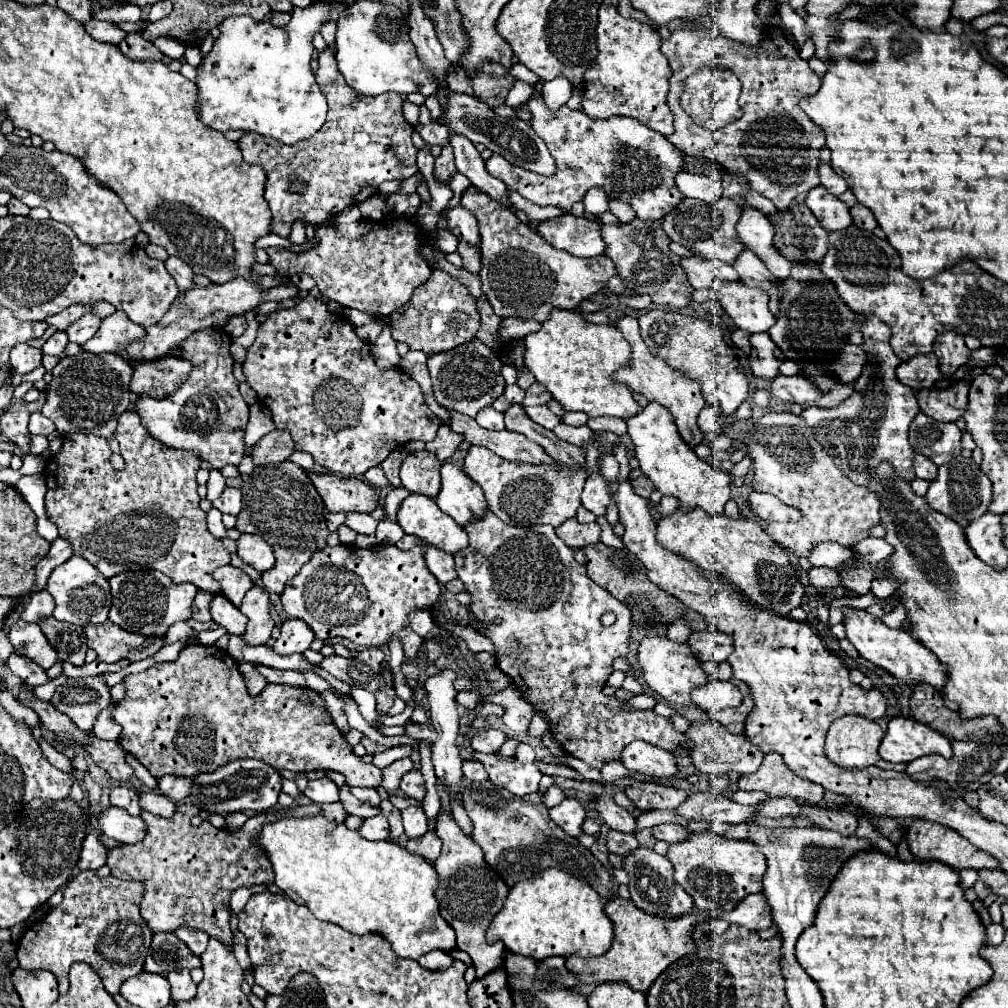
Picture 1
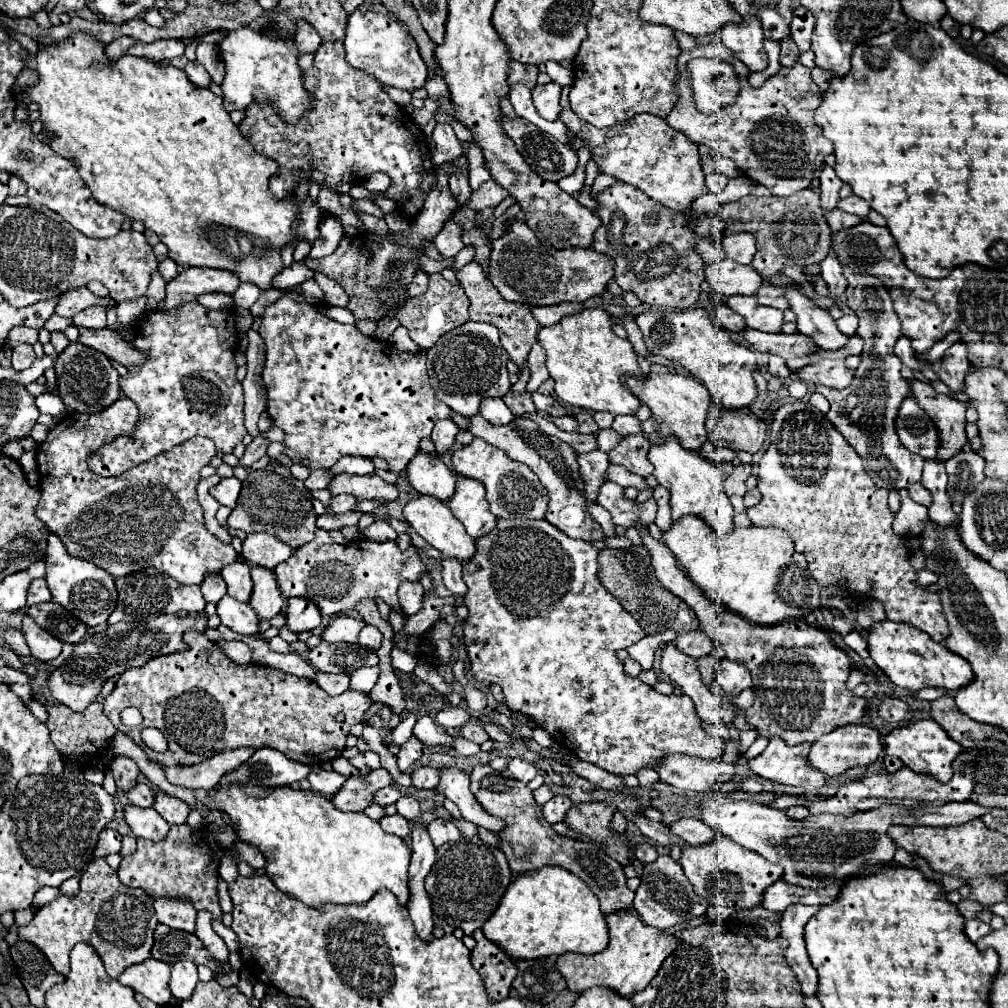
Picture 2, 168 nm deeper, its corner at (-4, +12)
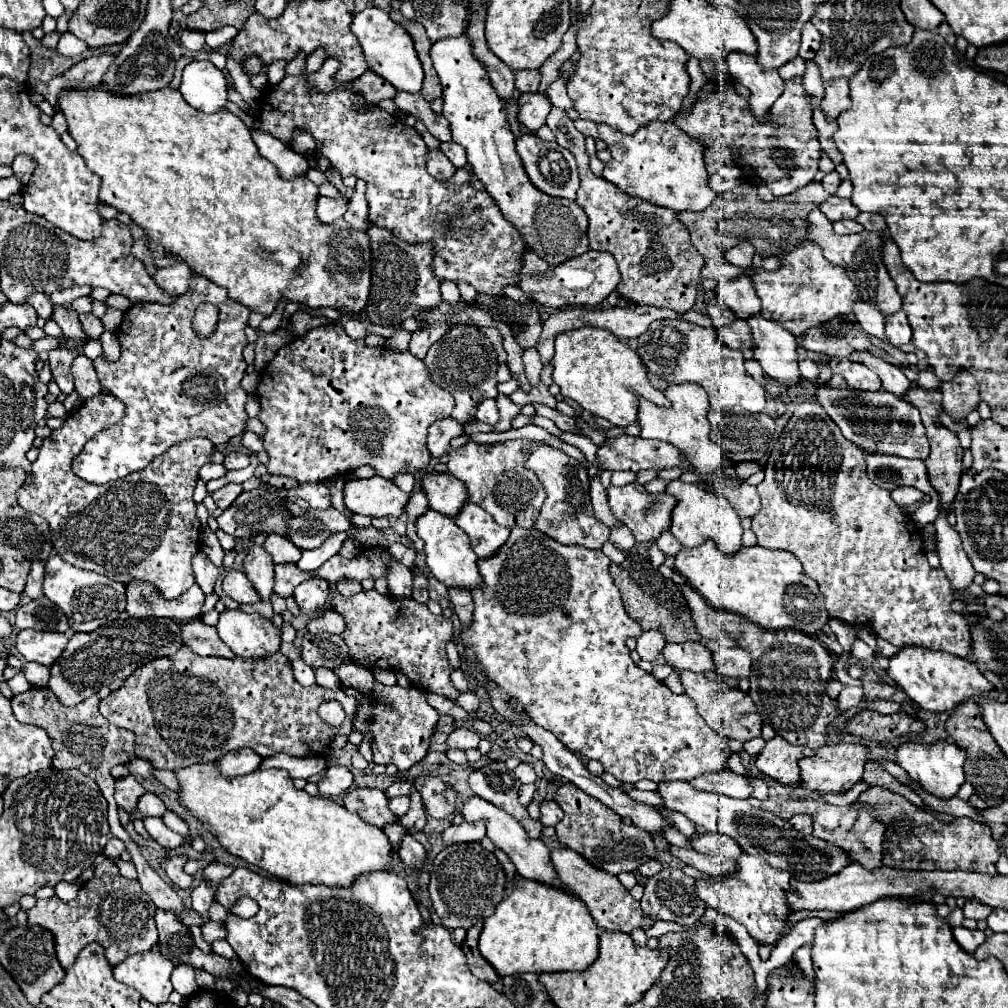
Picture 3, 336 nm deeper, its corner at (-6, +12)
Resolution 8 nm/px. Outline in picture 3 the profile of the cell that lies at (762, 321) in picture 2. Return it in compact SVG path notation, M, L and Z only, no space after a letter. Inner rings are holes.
M753 316L747 320L753 330L753 358L761 364L763 372L785 384L787 388L803 380L797 368L797 340L781 324Z

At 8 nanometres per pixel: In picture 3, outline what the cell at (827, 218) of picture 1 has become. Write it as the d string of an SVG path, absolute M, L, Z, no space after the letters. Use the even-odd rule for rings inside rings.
M839 220L839 222L833 224L833 230L837 234L857 234L857 232L863 230L863 226L855 220Z

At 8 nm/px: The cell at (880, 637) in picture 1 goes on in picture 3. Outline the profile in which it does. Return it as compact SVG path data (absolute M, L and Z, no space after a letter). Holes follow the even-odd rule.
M907 646L899 654L889 658L887 674L905 690L905 694L927 712L951 712L957 704L967 702L969 698L991 692L995 686L977 670L977 666L965 658L951 656L947 652L933 652L927 648Z

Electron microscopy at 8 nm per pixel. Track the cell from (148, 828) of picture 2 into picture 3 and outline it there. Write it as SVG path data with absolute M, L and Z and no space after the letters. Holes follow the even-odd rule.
M145 818L143 824L145 824L145 828L149 830L151 838L153 838L157 844L161 844L163 848L167 848L167 850L179 848L179 846L185 842L185 838L179 836L179 834L175 834L173 830L169 830L169 828L163 824L161 818Z

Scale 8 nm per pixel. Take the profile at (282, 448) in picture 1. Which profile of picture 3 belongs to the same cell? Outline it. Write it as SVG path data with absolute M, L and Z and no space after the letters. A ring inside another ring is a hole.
M237 452L227 454L227 456L225 456L225 460L223 460L223 466L225 466L227 470L247 468L247 466L249 466L249 456L245 456L245 454L237 454Z

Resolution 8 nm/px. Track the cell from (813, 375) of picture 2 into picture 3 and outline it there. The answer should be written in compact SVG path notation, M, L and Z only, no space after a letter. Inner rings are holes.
M833 358L829 362L829 368L833 372L843 374L847 384L851 388L855 388L855 390L881 390L879 376L873 370L869 370L867 366L863 366L863 364L855 364L855 362L849 362L849 360Z

